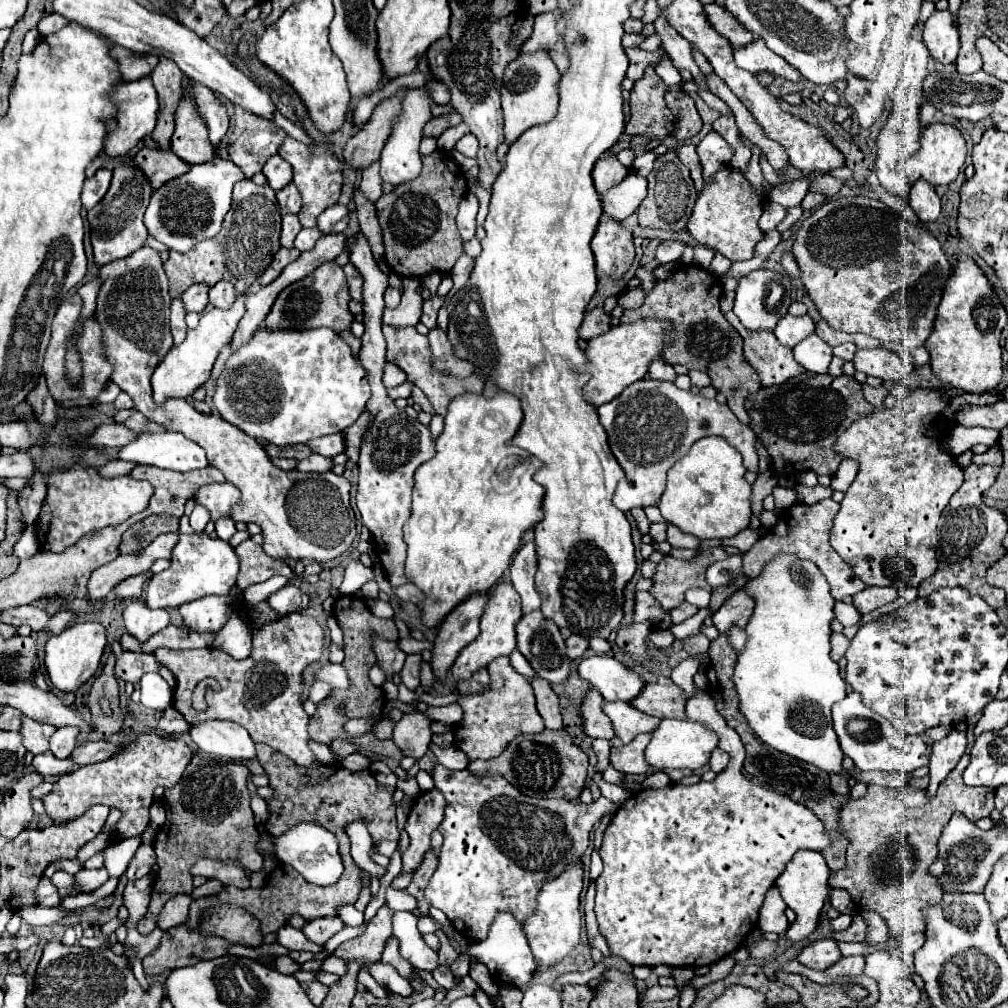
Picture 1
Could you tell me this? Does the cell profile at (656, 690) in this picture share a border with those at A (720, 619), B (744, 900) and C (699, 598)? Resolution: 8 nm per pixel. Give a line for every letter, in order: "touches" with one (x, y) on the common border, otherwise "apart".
A: apart
B: touches (685, 708)
C: apart

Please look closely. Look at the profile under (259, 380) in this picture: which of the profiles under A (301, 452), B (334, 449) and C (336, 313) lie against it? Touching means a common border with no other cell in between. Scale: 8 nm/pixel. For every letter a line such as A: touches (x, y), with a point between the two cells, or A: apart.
A: touches (285, 445)
B: touches (325, 435)
C: touches (302, 330)

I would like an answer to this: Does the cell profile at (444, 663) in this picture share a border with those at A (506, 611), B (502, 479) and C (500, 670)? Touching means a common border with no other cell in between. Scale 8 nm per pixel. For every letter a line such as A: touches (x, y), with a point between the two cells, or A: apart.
A: touches (475, 638)
B: touches (460, 603)
C: apart

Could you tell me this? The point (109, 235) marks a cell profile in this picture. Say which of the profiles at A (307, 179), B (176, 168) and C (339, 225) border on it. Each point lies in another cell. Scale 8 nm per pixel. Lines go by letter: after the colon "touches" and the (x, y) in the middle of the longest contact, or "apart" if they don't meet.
A: apart
B: touches (141, 173)
C: apart

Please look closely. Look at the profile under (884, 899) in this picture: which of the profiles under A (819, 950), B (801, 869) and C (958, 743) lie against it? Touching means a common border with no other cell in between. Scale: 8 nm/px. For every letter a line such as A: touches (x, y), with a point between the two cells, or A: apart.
A: apart
B: touches (828, 879)
C: touches (942, 781)

